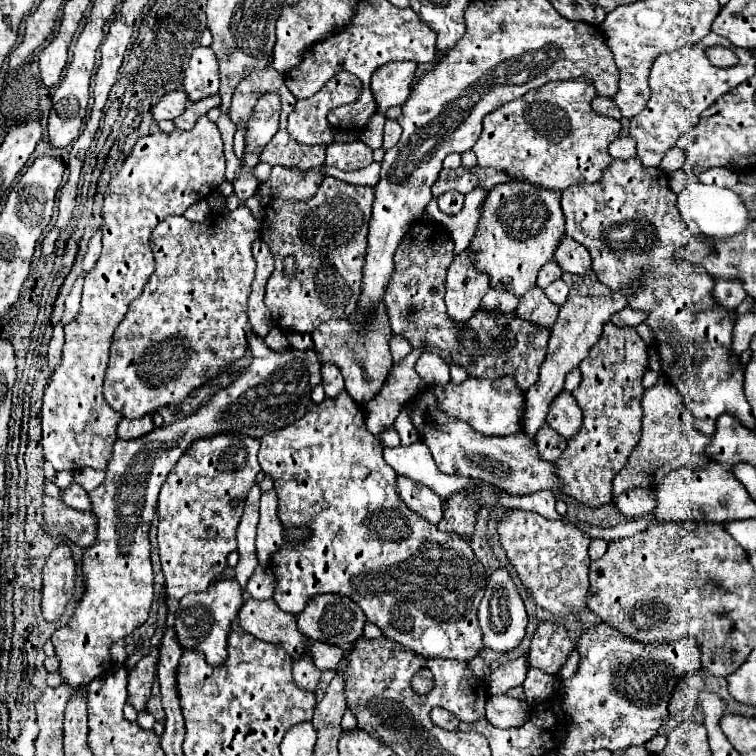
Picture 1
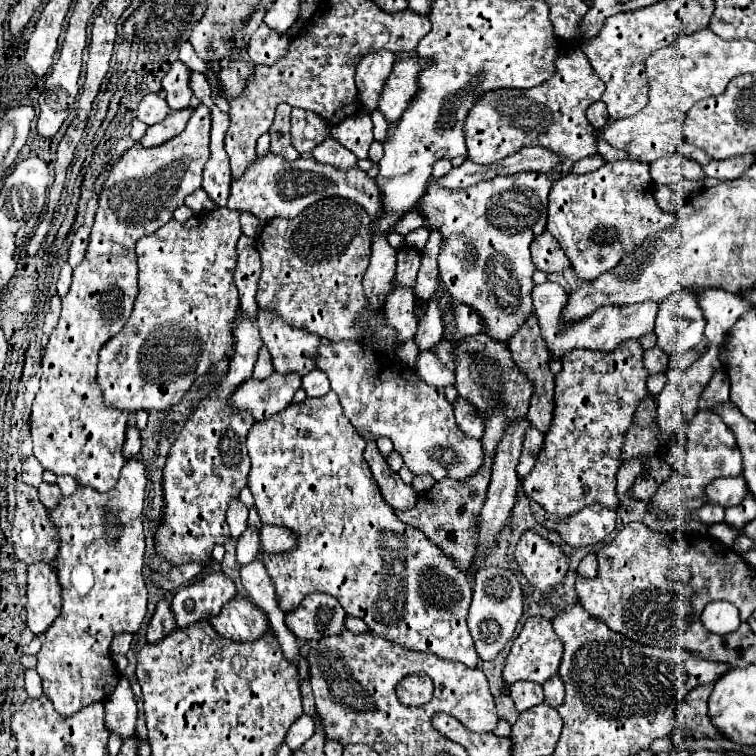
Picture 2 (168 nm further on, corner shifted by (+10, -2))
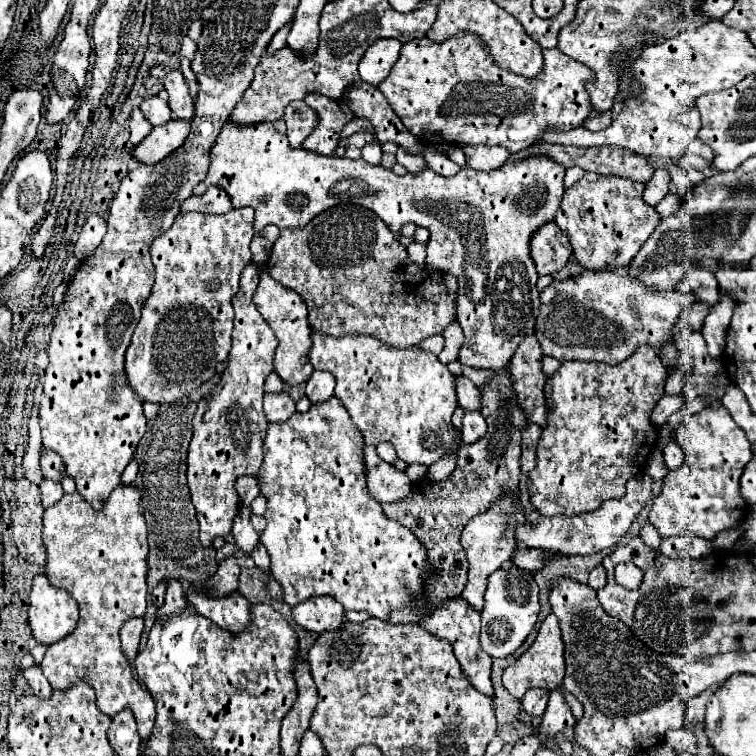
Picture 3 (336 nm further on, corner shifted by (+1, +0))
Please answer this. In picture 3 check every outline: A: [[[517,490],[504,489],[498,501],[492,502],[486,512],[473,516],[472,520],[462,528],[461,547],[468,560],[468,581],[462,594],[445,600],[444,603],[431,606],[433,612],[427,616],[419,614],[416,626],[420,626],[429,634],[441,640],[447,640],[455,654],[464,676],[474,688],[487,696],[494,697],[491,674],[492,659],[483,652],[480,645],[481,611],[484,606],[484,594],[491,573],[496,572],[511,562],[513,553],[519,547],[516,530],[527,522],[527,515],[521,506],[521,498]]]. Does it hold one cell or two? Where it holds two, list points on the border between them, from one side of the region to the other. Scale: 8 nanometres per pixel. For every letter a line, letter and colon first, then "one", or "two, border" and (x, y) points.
A: two, border (459, 595), (469, 604), (480, 611)

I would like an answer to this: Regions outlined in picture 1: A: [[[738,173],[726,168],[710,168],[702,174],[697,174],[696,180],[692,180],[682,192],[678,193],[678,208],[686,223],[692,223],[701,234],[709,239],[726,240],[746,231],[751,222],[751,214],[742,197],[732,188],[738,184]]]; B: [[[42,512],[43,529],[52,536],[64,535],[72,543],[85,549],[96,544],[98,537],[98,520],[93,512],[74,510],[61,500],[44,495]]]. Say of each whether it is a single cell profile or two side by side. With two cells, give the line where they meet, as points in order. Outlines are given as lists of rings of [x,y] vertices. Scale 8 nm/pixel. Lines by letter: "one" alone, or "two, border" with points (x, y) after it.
A: two, border (700, 182), (716, 185), (731, 189)
B: one

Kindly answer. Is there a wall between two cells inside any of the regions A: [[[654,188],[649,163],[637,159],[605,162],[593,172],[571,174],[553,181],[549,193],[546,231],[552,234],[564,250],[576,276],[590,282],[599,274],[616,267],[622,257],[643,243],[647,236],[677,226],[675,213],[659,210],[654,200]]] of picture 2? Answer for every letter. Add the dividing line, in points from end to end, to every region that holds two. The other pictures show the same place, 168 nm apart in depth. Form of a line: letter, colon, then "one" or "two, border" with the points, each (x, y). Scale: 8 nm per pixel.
A: one

